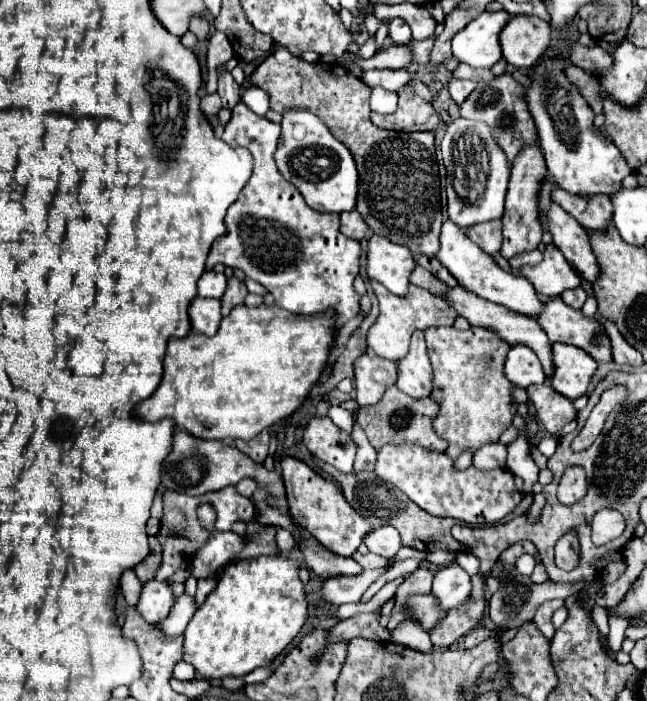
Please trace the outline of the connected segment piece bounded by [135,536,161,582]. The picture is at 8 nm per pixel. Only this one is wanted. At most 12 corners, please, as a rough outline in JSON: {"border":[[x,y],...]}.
{"border":[[149,536],[151,552],[135,566],[141,582],[155,578],[161,564],[161,544]]}

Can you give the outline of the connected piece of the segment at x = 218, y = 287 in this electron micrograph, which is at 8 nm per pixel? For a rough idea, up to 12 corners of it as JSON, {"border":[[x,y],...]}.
{"border":[[205,270],[197,282],[199,296],[221,298],[225,274]]}

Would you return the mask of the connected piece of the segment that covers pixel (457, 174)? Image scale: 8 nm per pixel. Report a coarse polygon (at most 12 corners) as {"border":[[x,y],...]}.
{"border":[[487,124],[445,130],[447,212],[461,230],[503,216],[509,162]]}

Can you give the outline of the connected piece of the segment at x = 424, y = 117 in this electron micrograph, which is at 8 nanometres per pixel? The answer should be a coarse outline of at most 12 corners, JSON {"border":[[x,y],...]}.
{"border":[[409,88],[399,94],[395,114],[371,114],[383,130],[435,132],[437,112]]}

